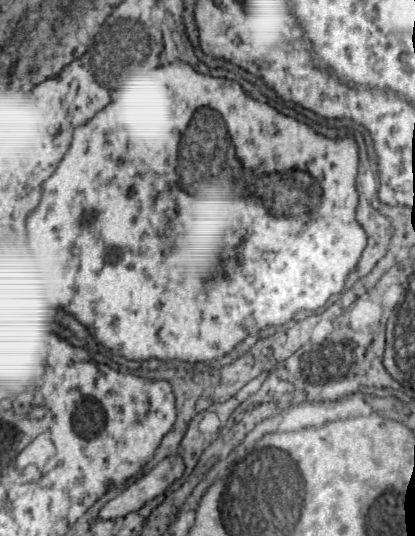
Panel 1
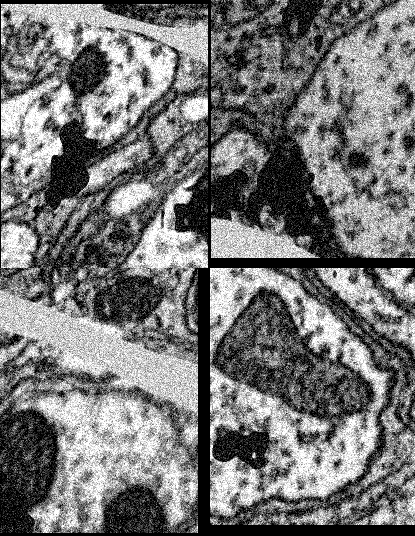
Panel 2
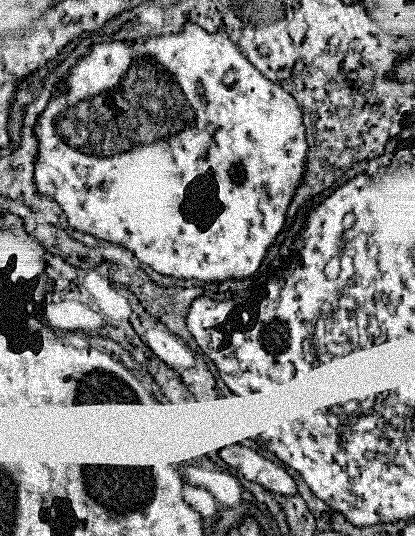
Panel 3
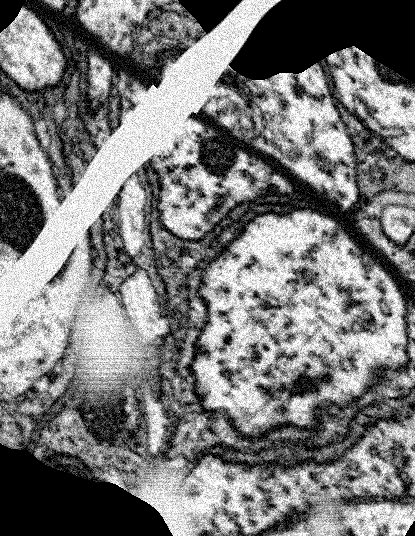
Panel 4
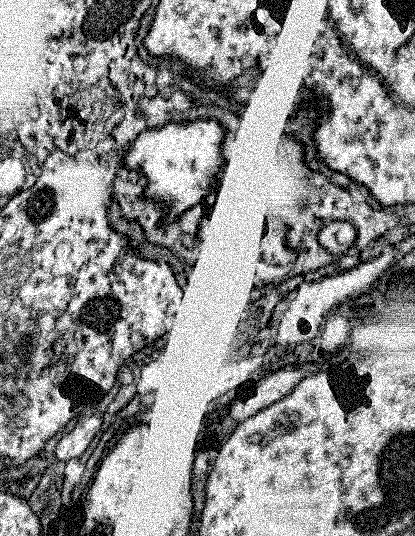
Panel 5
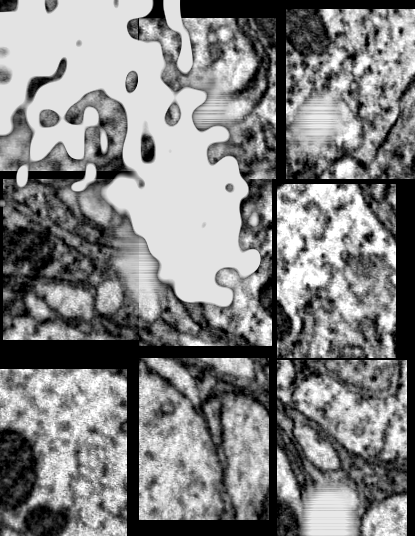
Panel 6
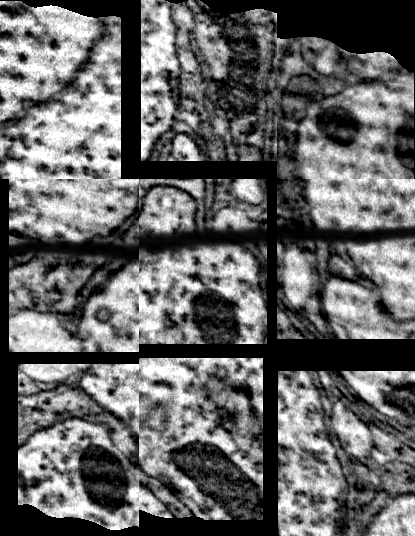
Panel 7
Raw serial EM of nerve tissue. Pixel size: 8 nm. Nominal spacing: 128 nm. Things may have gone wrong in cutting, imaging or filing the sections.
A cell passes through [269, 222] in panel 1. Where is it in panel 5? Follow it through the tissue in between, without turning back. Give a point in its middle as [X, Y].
[181, 159]

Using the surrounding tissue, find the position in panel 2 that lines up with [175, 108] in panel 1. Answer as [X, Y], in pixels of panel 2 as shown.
[239, 283]

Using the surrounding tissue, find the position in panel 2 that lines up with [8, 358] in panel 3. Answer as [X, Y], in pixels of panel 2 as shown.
[124, 417]

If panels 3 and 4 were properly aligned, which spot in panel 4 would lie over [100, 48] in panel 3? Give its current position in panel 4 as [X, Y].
[340, 442]

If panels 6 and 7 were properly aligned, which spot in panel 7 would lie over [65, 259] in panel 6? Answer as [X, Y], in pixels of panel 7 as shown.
[253, 131]

